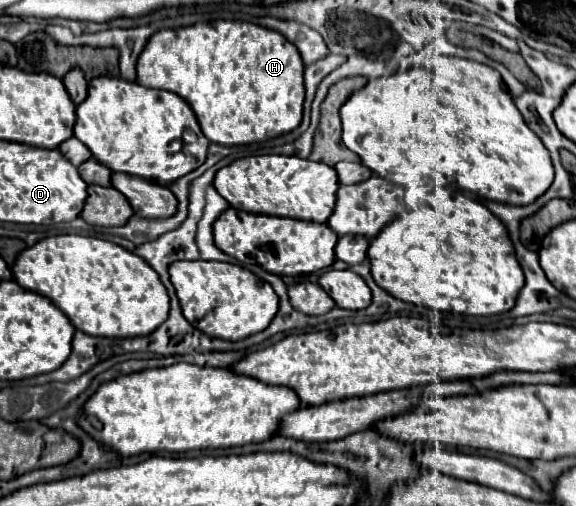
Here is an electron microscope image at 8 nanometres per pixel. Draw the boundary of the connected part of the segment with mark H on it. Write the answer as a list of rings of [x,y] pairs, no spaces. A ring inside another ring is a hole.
[[[219,20],[219,26],[213,24],[195,24],[195,26],[187,26],[187,28],[179,28],[179,30],[159,30],[155,36],[151,36],[151,40],[147,42],[145,50],[139,56],[137,62],[137,84],[143,84],[147,88],[159,88],[159,90],[169,90],[179,94],[183,100],[187,100],[187,104],[193,108],[193,112],[197,114],[199,126],[203,130],[203,134],[215,142],[215,144],[225,144],[225,146],[235,146],[235,144],[251,144],[251,142],[261,142],[261,140],[269,140],[277,134],[285,134],[295,130],[301,124],[301,112],[303,112],[303,100],[305,100],[305,86],[303,86],[303,62],[301,56],[297,52],[297,48],[285,40],[279,32],[275,30],[267,30],[263,26],[251,24],[251,22],[239,22],[239,20]]]

